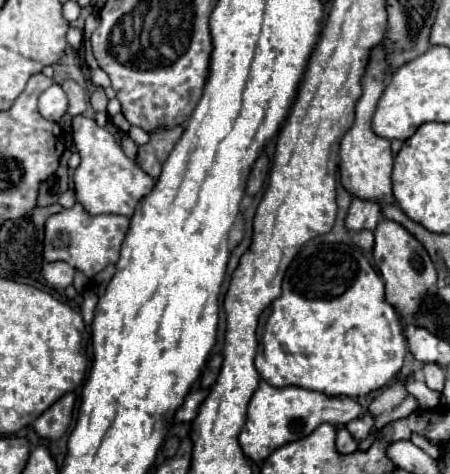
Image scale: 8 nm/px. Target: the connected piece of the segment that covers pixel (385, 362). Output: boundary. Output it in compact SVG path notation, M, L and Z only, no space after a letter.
M306 243L300 253L296 255L296 259L290 263L286 275L284 275L284 283L282 283L282 295L278 299L274 299L258 325L258 355L256 355L256 369L260 373L260 377L270 383L272 387L306 387L312 391L326 391L326 395L346 395L346 397L364 397L374 389L384 387L400 369L404 363L404 353L406 353L406 345L404 345L404 327L400 323L398 313L394 311L392 305L386 303L384 299L384 283L378 277L378 273L372 269L372 265L368 263L368 259L362 255L360 249L356 249L356 245L346 245L346 243Z

